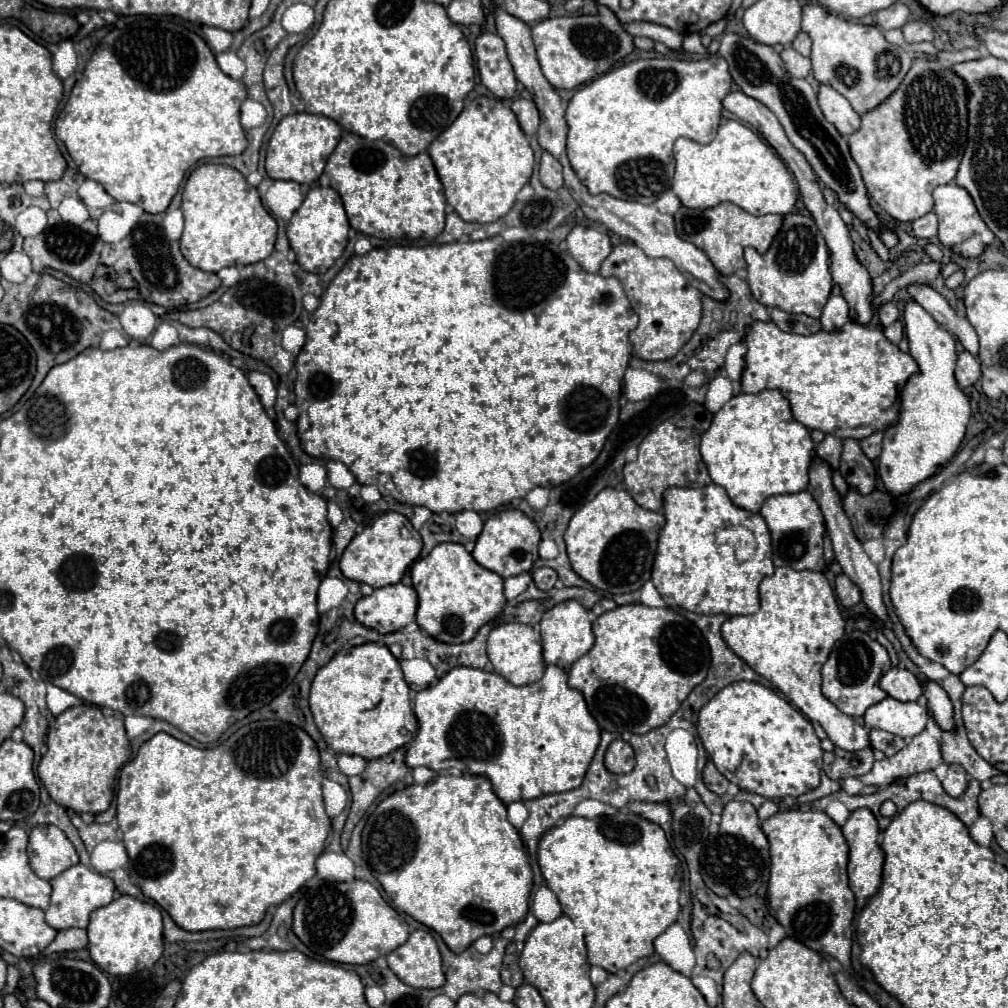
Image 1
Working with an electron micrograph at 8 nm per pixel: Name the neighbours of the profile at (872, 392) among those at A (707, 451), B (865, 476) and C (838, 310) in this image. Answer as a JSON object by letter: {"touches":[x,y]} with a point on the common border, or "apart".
{"A":{"touches":[786,398]},"B":{"touches":[852,438]},"C":{"touches":[836,329]}}

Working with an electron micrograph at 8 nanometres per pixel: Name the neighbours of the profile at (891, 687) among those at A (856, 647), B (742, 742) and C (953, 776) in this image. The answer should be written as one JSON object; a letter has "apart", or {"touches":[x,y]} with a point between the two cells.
{"A":{"touches":[879,682]},"B":"apart","C":"apart"}

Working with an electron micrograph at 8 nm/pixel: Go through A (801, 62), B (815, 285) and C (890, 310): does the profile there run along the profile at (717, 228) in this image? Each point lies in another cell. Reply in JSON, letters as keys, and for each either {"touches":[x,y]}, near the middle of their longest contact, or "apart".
{"A":"apart","B":{"touches":[757,250]},"C":"apart"}

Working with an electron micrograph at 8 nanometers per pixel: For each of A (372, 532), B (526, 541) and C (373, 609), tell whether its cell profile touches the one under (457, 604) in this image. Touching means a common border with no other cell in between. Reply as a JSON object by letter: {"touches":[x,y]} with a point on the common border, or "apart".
{"A":{"touches":[412,564]},"B":{"touches":[486,567]},"C":{"touches":[417,601]}}

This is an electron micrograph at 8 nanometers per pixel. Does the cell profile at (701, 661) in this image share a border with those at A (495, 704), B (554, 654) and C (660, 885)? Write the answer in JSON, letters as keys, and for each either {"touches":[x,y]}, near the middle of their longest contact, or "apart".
{"A":{"touches":[584,700]},"B":{"touches":[586,651]},"C":"apart"}

